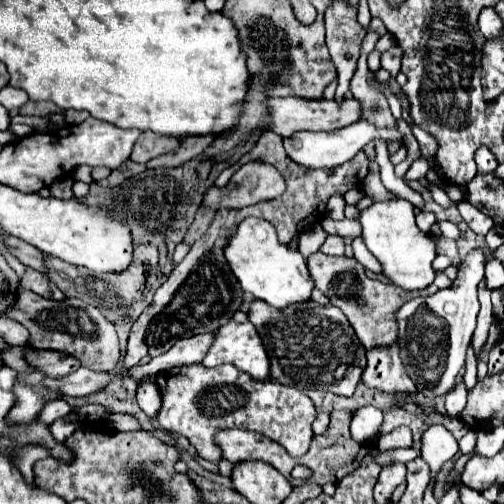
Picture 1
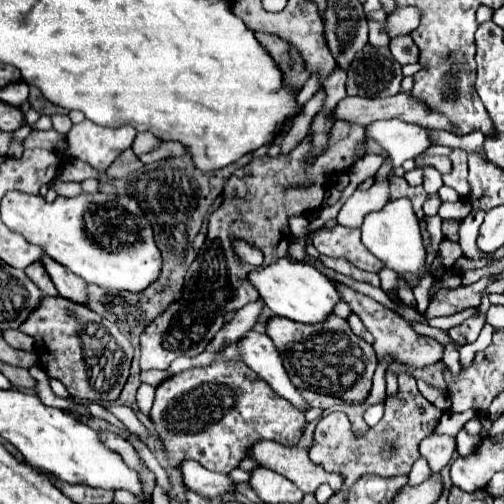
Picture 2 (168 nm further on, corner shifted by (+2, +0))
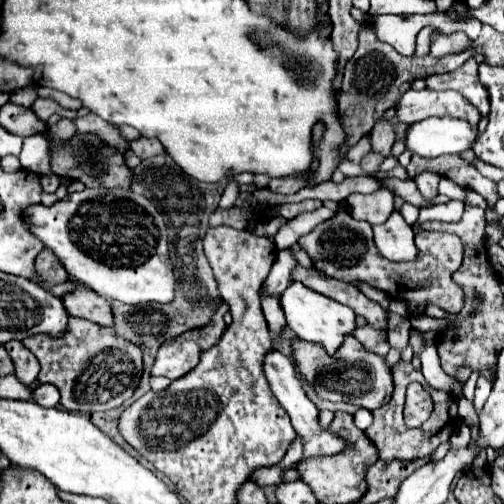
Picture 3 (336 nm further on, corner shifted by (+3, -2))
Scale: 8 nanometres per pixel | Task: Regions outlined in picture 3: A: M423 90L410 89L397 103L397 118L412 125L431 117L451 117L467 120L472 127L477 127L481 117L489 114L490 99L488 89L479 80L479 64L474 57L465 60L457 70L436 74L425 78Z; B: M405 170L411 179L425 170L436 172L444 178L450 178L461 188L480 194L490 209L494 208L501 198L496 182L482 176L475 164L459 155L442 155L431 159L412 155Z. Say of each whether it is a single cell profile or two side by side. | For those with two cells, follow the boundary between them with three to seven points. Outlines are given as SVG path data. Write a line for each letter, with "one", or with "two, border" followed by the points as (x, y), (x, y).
A: two, border (426, 87), (437, 90), (453, 89), (459, 91), (481, 116)
B: one

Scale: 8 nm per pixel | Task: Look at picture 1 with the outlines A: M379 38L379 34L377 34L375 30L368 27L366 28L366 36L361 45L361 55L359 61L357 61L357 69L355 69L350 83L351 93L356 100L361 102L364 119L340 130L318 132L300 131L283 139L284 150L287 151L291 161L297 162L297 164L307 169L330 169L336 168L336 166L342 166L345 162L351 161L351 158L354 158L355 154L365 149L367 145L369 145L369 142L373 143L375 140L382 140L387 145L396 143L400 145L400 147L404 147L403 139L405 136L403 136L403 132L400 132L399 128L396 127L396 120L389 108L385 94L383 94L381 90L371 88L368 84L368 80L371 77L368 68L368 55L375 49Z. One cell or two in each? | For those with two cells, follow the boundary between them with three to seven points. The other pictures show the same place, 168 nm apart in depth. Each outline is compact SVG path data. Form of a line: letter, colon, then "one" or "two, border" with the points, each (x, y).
A: two, border (364, 119), (377, 127), (396, 127)

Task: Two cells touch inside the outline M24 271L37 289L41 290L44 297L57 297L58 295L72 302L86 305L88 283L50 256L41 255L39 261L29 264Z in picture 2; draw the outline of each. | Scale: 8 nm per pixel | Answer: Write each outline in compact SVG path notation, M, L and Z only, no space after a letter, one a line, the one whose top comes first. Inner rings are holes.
M41 255L39 261L41 261L42 268L45 268L53 285L57 288L58 296L86 305L88 283L85 283L83 278L76 276L71 270L62 266L50 256Z
M35 261L33 264L29 264L27 268L24 268L24 271L27 277L37 286L37 289L41 290L44 297L57 297L57 288L53 285L45 268L42 268L41 261Z

